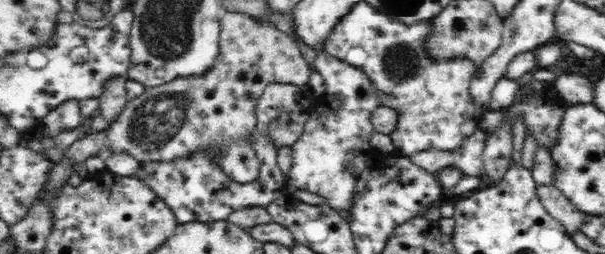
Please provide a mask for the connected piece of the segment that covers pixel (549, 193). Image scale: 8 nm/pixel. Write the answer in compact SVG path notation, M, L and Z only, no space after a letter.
M555 185L536 189L544 208L572 235L580 230L585 212L578 210Z

